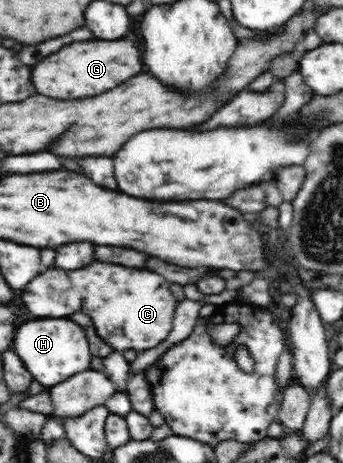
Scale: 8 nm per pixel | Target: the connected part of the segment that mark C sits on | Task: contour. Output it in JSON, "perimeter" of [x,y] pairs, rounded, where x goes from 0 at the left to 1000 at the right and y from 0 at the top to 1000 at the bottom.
{"perimeter":[[[274,566],[239,583],[140,583],[105,596],[58,644],[93,683],[122,687],[181,687],[216,678],[216,670],[257,670],[292,730],[332,758],[379,765],[455,752],[490,730],[522,654],[493,618],[466,592],[431,583]]]}

